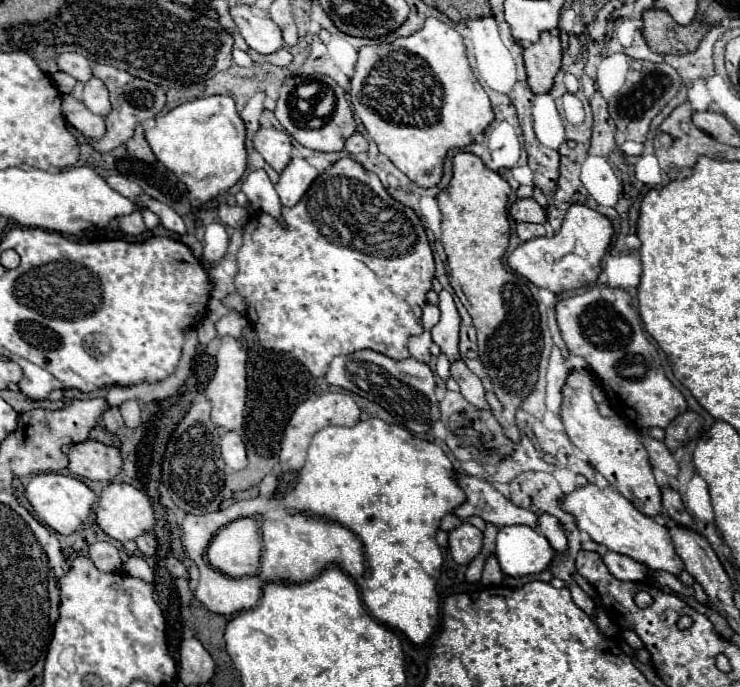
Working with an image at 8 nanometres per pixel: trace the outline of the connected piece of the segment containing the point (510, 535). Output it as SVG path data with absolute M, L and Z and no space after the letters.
M502 526L496 540L496 558L506 576L538 574L552 562L554 548L530 526Z

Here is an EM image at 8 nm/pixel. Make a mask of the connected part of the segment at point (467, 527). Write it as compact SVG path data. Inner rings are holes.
M462 522L450 532L450 552L458 564L468 564L482 550L482 532L470 522Z

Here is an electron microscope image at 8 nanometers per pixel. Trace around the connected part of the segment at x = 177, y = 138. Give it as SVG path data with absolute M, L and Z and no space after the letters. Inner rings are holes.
M208 96L190 100L168 114L156 118L154 128L146 130L146 140L168 170L188 186L192 202L208 202L228 192L246 170L246 124L238 116L230 96Z

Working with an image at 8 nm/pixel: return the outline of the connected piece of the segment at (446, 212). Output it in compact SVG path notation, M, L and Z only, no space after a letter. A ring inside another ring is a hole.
M458 152L454 156L454 176L446 190L438 194L438 206L442 212L442 246L448 256L448 278L450 286L454 288L456 296L464 304L464 308L470 312L474 320L474 328L478 330L478 352L480 360L486 368L486 374L490 376L494 384L494 394L498 396L502 404L502 414L498 416L506 436L514 442L518 442L518 428L514 422L514 414L520 408L520 404L528 398L528 394L534 390L534 384L538 380L538 362L542 352L542 334L540 334L540 314L536 300L532 298L532 292L526 284L526 278L518 274L510 274L502 266L502 256L508 248L510 238L510 222L508 222L508 194L510 184L490 168L482 164L482 160L468 152Z

